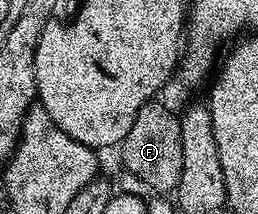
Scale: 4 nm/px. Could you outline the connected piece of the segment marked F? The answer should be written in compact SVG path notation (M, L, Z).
M158 99L147 101L145 105L138 107L138 115L134 115L134 127L130 127L130 131L124 136L118 152L124 160L123 168L136 176L144 184L145 190L171 194L182 175L182 131L179 116L171 113Z

